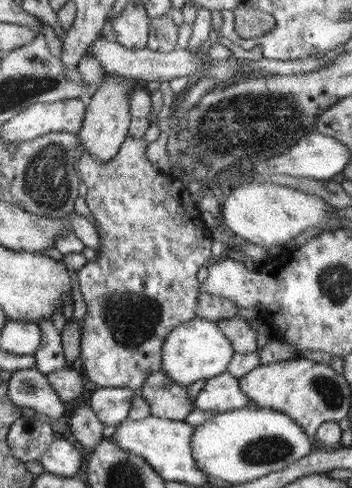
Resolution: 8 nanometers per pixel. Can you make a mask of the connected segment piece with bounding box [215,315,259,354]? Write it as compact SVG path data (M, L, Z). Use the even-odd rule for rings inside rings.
M235 315L232 319L218 320L215 324L230 339L235 353L251 354L258 350L258 334L248 321Z

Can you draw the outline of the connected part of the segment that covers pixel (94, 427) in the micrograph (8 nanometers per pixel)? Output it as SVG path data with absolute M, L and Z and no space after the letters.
M84 404L78 407L76 405L71 415L69 427L76 437L76 442L92 453L94 446L98 445L98 441L103 437L105 424L101 424L91 407Z

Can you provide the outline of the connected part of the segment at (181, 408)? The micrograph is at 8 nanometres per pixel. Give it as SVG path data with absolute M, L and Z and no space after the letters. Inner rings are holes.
M164 371L150 374L141 388L150 404L151 416L184 421L196 408L194 398L188 395L188 385L176 383Z

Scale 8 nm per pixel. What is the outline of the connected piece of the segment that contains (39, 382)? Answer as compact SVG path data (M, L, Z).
M35 367L12 373L7 393L15 405L33 408L48 420L62 418L66 412L65 403L48 382L48 377Z

